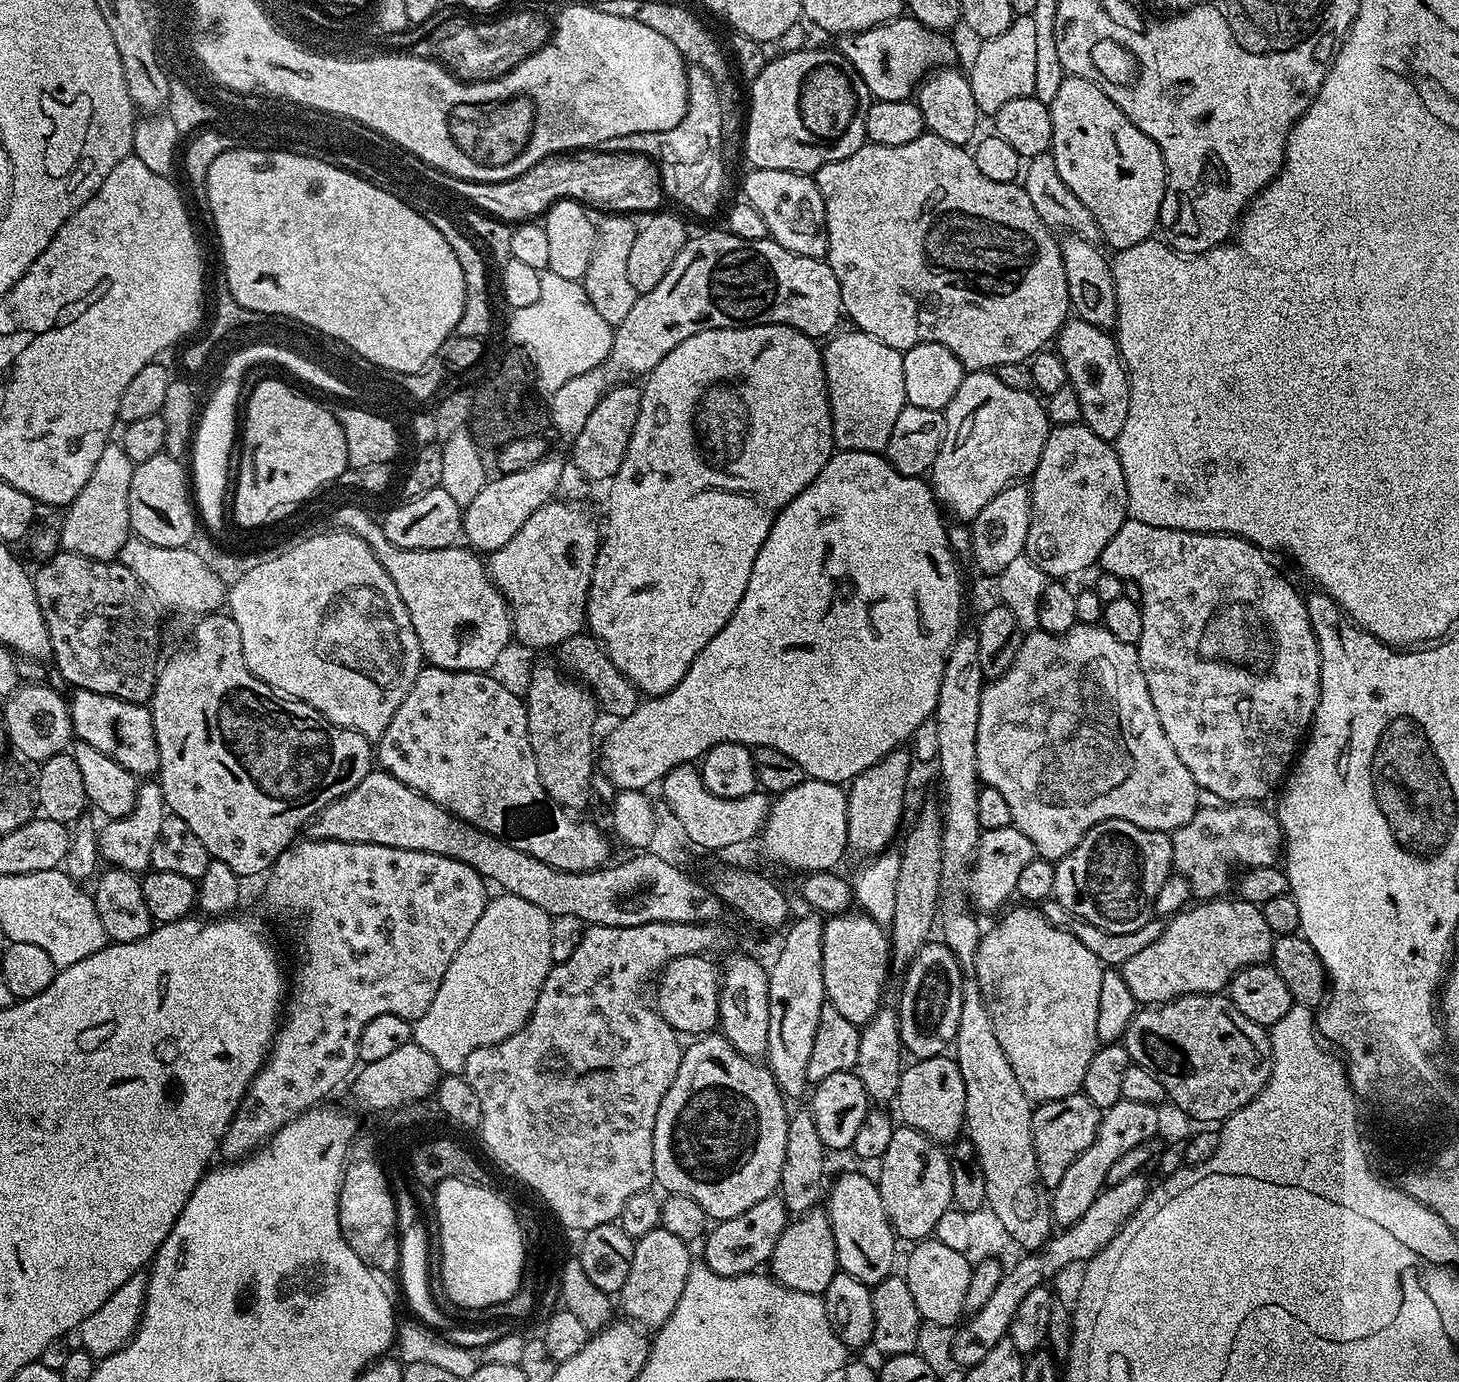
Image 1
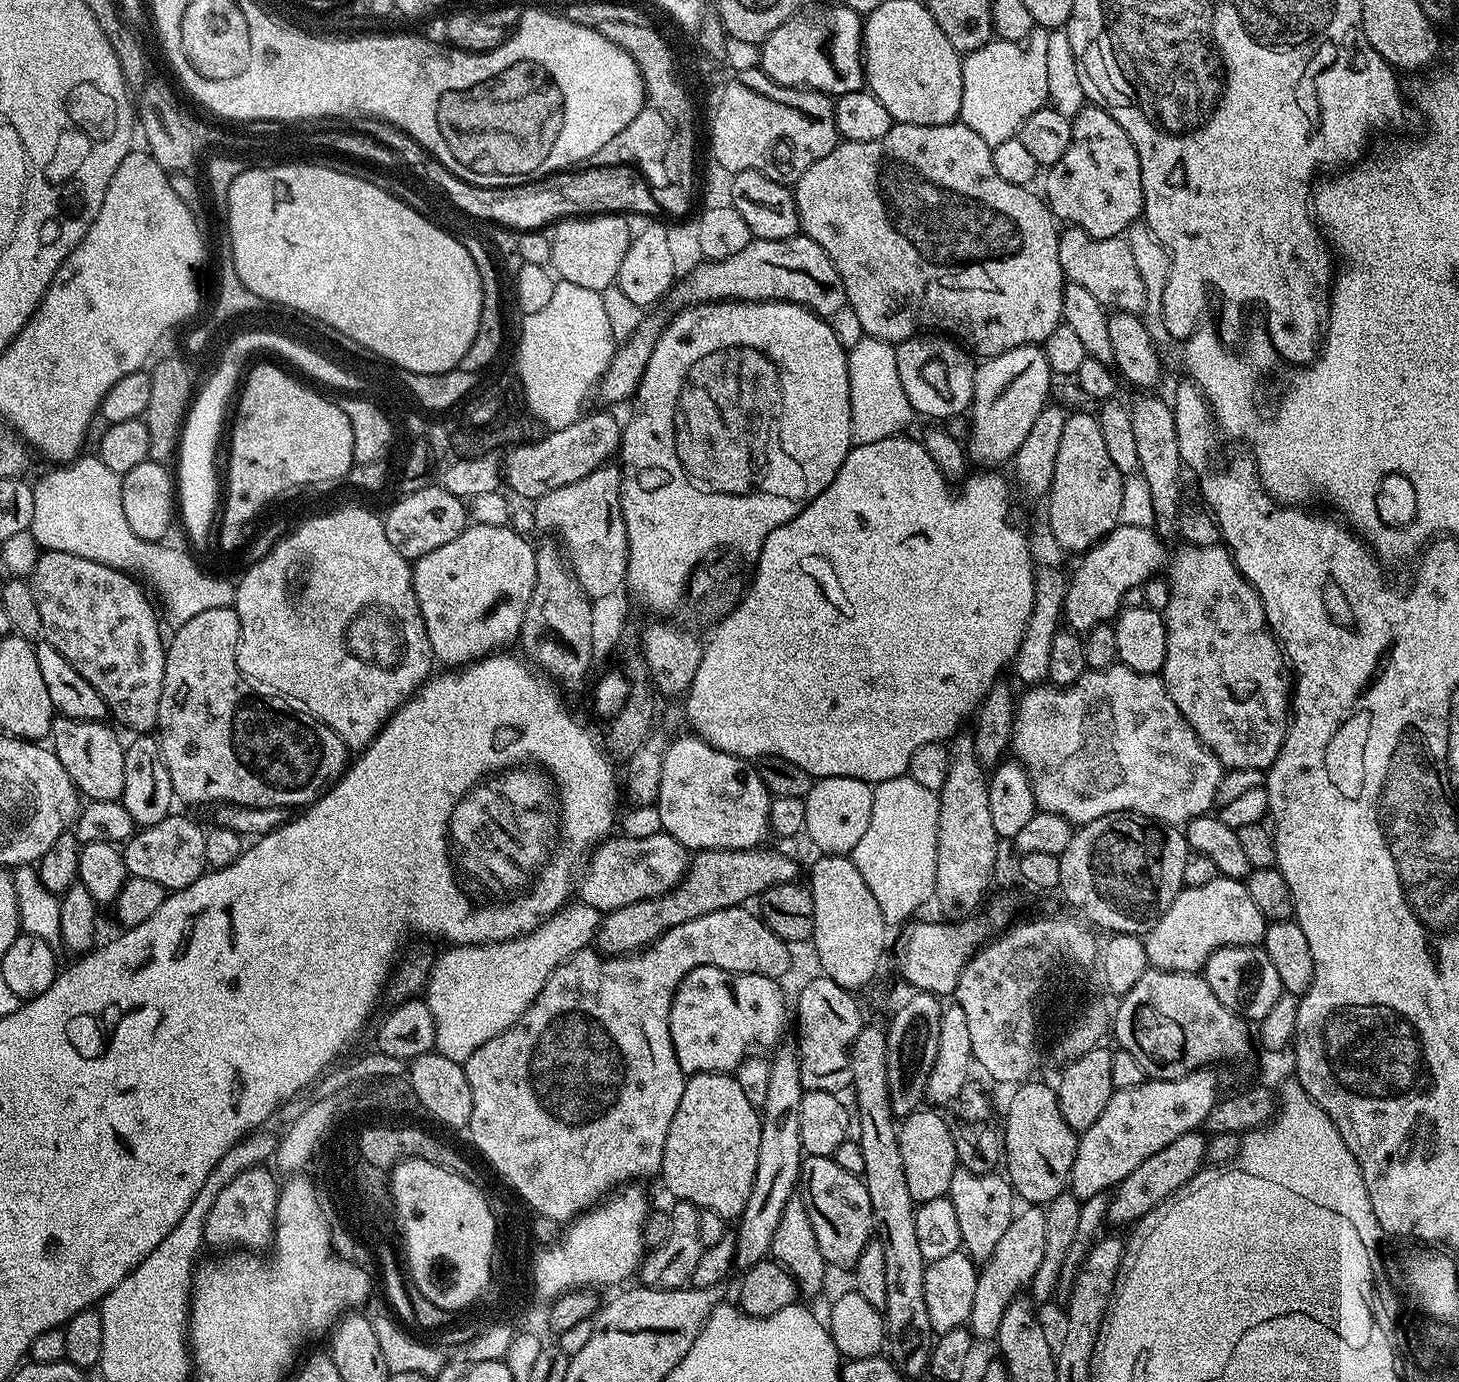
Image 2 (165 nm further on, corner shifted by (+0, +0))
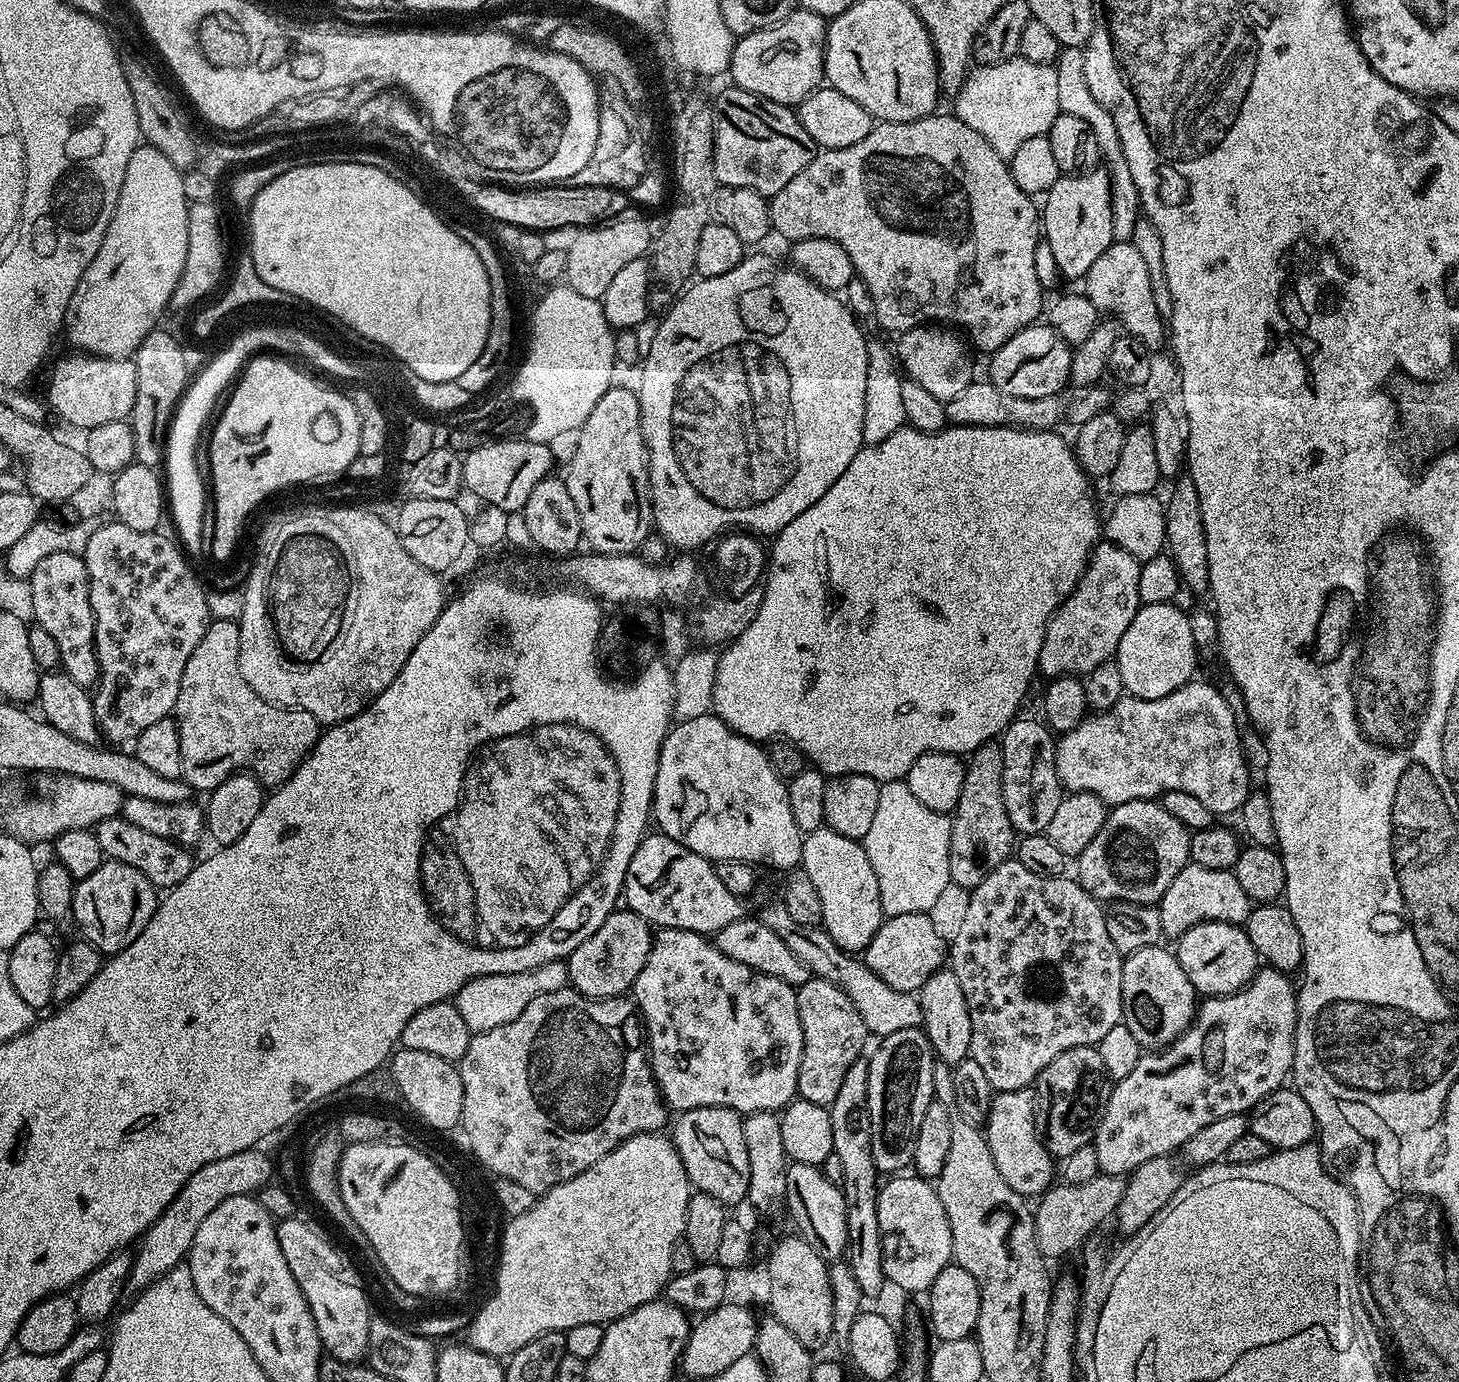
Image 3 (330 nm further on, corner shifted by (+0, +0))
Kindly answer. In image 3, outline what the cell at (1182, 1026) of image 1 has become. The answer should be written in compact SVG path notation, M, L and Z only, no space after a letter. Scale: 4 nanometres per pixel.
M1151 944L1123 957L1122 1022L1134 1034L1144 1050L1163 1050L1177 1040L1196 1019L1198 993L1186 978L1186 970L1178 962L1175 951Z

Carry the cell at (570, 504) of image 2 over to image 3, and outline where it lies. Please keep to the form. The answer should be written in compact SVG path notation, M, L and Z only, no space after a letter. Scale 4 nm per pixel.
M613 386L606 390L602 398L595 403L594 410L579 428L576 440L576 453L568 464L568 476L563 477L564 484L578 506L578 514L584 531L583 539L587 547L594 552L606 554L632 554L647 538L653 527L652 498L648 491L648 447L644 444L642 422L640 421L640 398L635 391Z

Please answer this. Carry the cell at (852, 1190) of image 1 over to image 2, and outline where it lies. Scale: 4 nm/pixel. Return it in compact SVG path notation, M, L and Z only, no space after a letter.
M808 1156L800 1161L800 1180L808 1183L806 1203L810 1226L814 1226L814 1238L818 1238L818 1250L822 1250L825 1261L840 1268L855 1265L874 1236L870 1194L863 1179L842 1170L831 1156Z

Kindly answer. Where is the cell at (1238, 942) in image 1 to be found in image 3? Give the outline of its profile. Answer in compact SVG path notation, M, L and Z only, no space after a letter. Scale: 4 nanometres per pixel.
M1191 862L1166 886L1166 894L1162 894L1158 905L1160 921L1164 936L1178 938L1190 930L1190 926L1198 926L1202 922L1226 922L1227 924L1243 925L1252 913L1253 901L1248 899L1246 890L1238 886L1238 878L1233 872L1226 870L1209 870L1206 866L1198 866Z

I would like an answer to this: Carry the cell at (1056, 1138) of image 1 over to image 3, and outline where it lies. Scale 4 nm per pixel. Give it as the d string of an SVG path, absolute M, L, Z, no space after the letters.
M1031 1087L993 1095L986 1117L986 1135L990 1154L994 1154L994 1166L998 1166L998 1174L1006 1178L1006 1186L1010 1186L1010 1190L1025 1198L1039 1198L1053 1187L1052 1175L1057 1175L1058 1168L1046 1150L1038 1127L1036 1093Z

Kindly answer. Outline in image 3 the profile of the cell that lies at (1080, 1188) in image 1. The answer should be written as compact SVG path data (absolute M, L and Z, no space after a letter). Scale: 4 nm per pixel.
M1267 966L1241 992L1209 996L1199 1001L1196 1019L1177 1040L1163 1050L1141 1055L1131 1074L1111 1085L1104 1115L1096 1127L1094 1143L1098 1166L1106 1176L1127 1177L1142 1162L1155 1156L1172 1156L1198 1130L1226 1118L1226 1114L1248 1114L1264 1096L1277 1091L1289 1079L1294 1062L1297 989L1287 975Z

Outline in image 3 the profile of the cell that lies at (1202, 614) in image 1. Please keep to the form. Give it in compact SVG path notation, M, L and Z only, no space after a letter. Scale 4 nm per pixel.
M1101 542L1092 549L1082 578L1069 596L1063 597L1060 607L1046 626L1046 638L1038 654L1038 672L1044 678L1057 676L1088 676L1092 666L1092 600L1112 600L1124 592L1138 594L1138 574L1141 561L1111 542Z

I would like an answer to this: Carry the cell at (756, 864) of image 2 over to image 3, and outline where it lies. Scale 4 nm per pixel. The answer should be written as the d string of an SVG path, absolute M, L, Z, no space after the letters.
M617 910L574 949L566 958L568 982L573 990L589 996L592 1000L609 1000L611 996L624 996L632 984L642 974L646 958L652 949L654 939L653 925L631 910Z

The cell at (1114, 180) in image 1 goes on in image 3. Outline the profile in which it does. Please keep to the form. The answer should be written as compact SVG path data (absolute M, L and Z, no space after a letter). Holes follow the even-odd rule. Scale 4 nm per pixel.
M1103 167L1091 172L1061 174L1058 182L1042 200L1042 236L1048 241L1051 253L1061 270L1080 268L1086 270L1106 249L1112 239L1112 194L1110 176ZM1044 200L1044 204L1043 204Z

